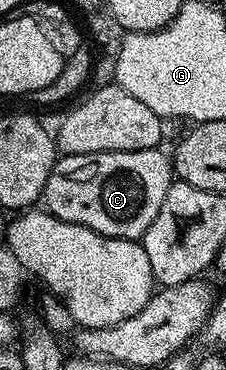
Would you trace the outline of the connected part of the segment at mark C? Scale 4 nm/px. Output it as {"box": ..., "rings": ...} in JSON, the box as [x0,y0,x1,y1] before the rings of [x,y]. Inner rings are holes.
{"box":[43,147,175,241],"rings":[[[155,147],[134,152],[62,155],[53,165],[47,178],[43,195],[44,207],[61,220],[87,226],[104,236],[140,241],[151,222],[155,222],[155,214],[159,214],[159,206],[163,206],[163,198],[167,198],[169,185],[175,179],[170,157],[166,153],[164,156],[161,151],[160,147]]]}

